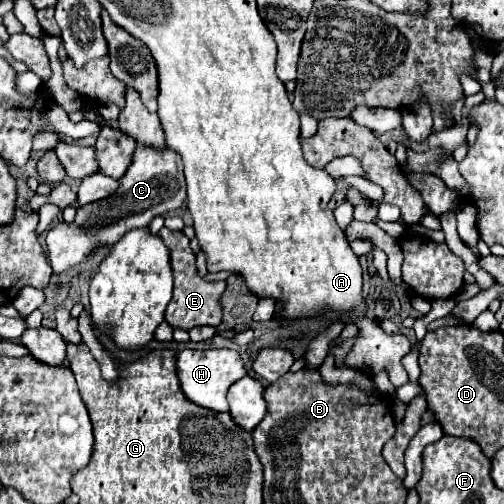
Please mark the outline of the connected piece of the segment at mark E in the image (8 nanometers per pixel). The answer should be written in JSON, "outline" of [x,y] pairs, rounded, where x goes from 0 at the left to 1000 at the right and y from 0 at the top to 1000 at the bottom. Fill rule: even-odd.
{"outline":[[[321,450],[313,462],[329,490],[337,494],[337,522],[345,542],[345,585],[341,597],[329,609],[329,637],[341,649],[357,649],[377,657],[389,645],[425,645],[433,649],[440,637],[440,601],[437,589],[448,577],[448,558],[409,558],[393,546],[389,534],[389,506],[377,494],[377,478],[361,458],[337,458],[333,450]]]}

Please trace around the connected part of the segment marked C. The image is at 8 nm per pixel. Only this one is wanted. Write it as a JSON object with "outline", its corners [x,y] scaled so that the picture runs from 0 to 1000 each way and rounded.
{"outline":[[[270,292],[262,323],[234,363],[238,371],[222,391],[155,411],[147,442],[119,438],[95,458],[91,486],[99,486],[99,526],[107,542],[135,538],[175,518],[175,510],[198,490],[222,490],[250,458],[290,450],[310,427],[353,415],[369,395],[363,323],[341,296],[310,300],[302,292]]]}

